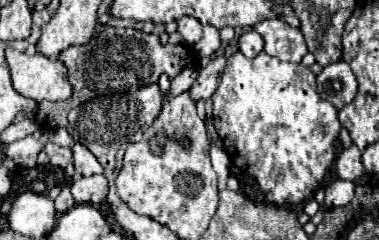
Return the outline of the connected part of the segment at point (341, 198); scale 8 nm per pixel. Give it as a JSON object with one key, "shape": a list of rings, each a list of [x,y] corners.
{"shape":[[[336,180],[326,188],[326,208],[346,206],[354,196],[354,184],[346,180]]]}

